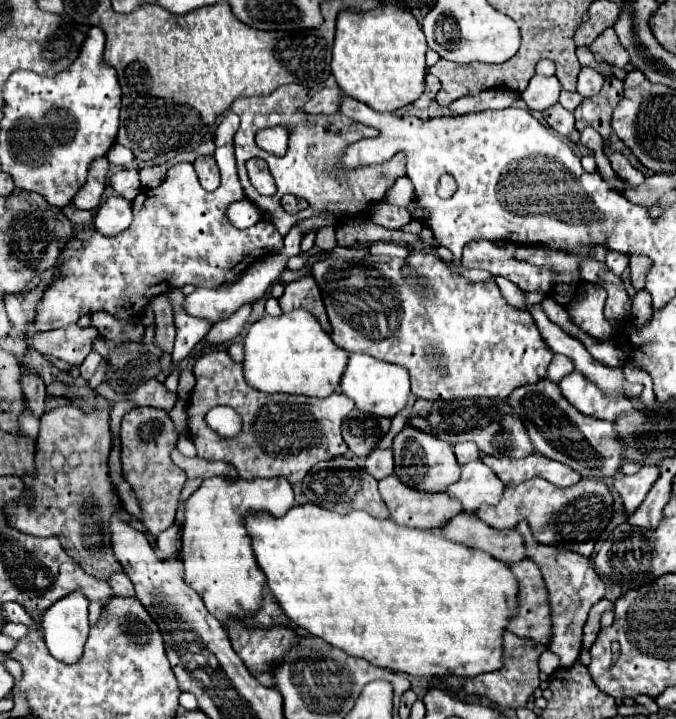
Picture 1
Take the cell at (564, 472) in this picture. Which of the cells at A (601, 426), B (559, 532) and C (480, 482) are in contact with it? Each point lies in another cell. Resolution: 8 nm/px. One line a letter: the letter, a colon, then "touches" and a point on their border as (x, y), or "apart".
A: touches (559, 462)
B: touches (547, 480)
C: touches (493, 472)

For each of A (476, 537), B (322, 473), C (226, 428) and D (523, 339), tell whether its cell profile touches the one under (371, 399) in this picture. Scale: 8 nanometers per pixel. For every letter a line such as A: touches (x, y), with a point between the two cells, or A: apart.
A: apart
B: apart
C: apart
D: touches (390, 363)

